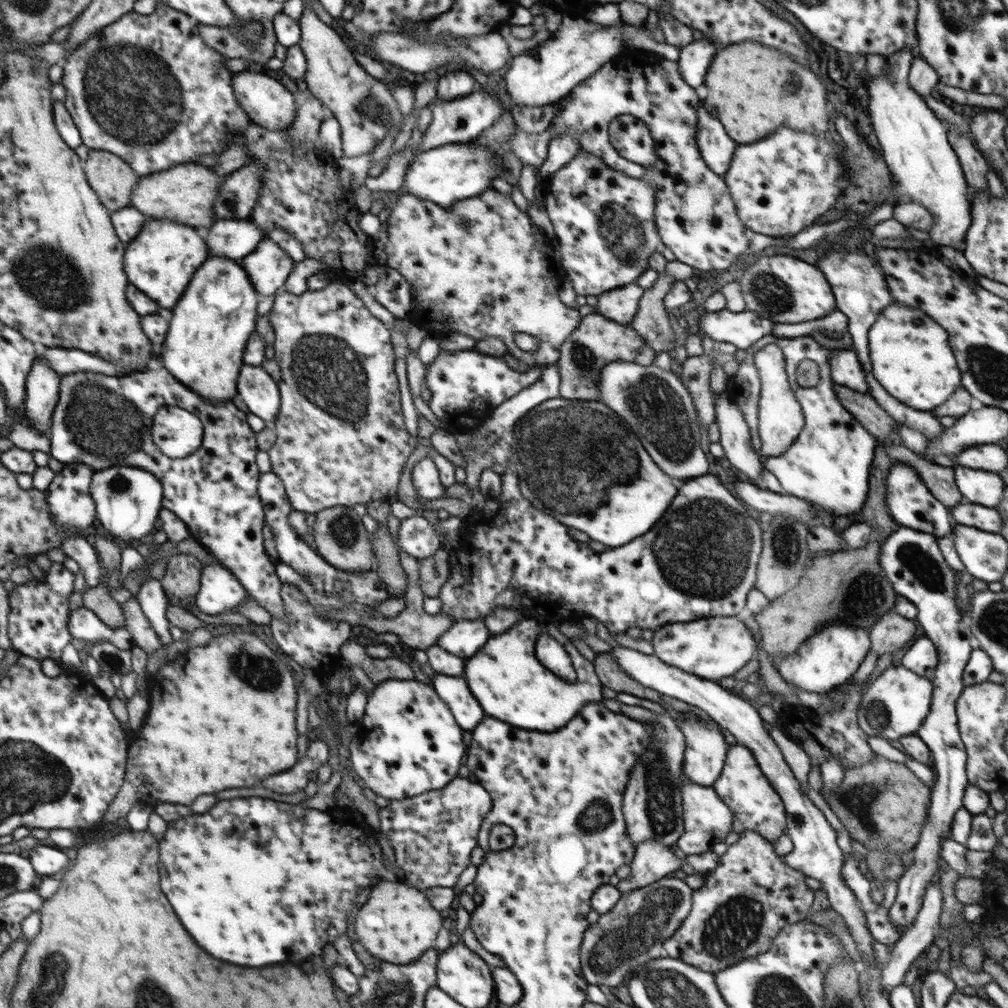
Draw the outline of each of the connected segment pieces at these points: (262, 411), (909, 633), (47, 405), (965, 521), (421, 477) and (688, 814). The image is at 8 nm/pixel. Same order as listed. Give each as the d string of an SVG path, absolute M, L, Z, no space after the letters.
M243 366L237 388L249 413L272 425L279 414L281 395L270 374L262 366Z
M889 611L881 616L869 629L871 640L870 651L876 652L878 657L888 652L896 652L906 646L914 634L916 625L912 620L895 611Z
M38 355L25 380L24 414L32 428L38 428L50 436L52 417L60 392L59 374Z
M968 500L950 508L949 512L958 525L972 526L984 532L999 533L1004 525L998 510Z
M431 453L414 466L412 484L421 498L427 498L428 500L442 498L444 486L439 478L439 472Z
M683 774L680 795L682 795L684 832L677 840L679 853L683 856L697 855L710 851L718 842L724 842L726 836L732 832L734 816L714 788L690 783Z

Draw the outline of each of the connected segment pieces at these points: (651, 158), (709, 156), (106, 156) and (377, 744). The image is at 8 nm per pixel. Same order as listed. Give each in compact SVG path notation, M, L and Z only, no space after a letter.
M618 116L618 120L614 119L610 124L610 144L614 144L618 154L626 157L626 160L644 168L654 166L658 160L650 129L642 119L634 116Z
M704 102L698 104L698 126L696 131L696 140L702 158L705 160L708 168L724 179L724 174L730 166L732 156L737 142L726 134L722 128L720 120L712 116L704 108Z
M89 149L84 170L88 185L111 214L132 203L138 176L122 157L108 151Z
M394 678L376 683L367 695L367 704L359 731L349 745L350 761L355 777L362 779L370 790L388 800L404 800L426 791L440 790L458 776L467 746L462 742L462 728L448 705L433 687L420 681Z

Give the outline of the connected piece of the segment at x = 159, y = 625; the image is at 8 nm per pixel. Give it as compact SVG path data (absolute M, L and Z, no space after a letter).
M147 579L140 586L138 596L136 596L139 606L148 617L150 624L156 629L158 636L161 637L162 644L167 646L173 642L170 634L170 624L166 619L166 608L169 602L164 594L161 581L158 579Z

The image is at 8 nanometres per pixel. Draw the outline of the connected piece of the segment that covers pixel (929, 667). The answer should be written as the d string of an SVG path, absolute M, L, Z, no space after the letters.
M926 636L918 637L904 654L901 665L932 680L938 657L936 645Z

